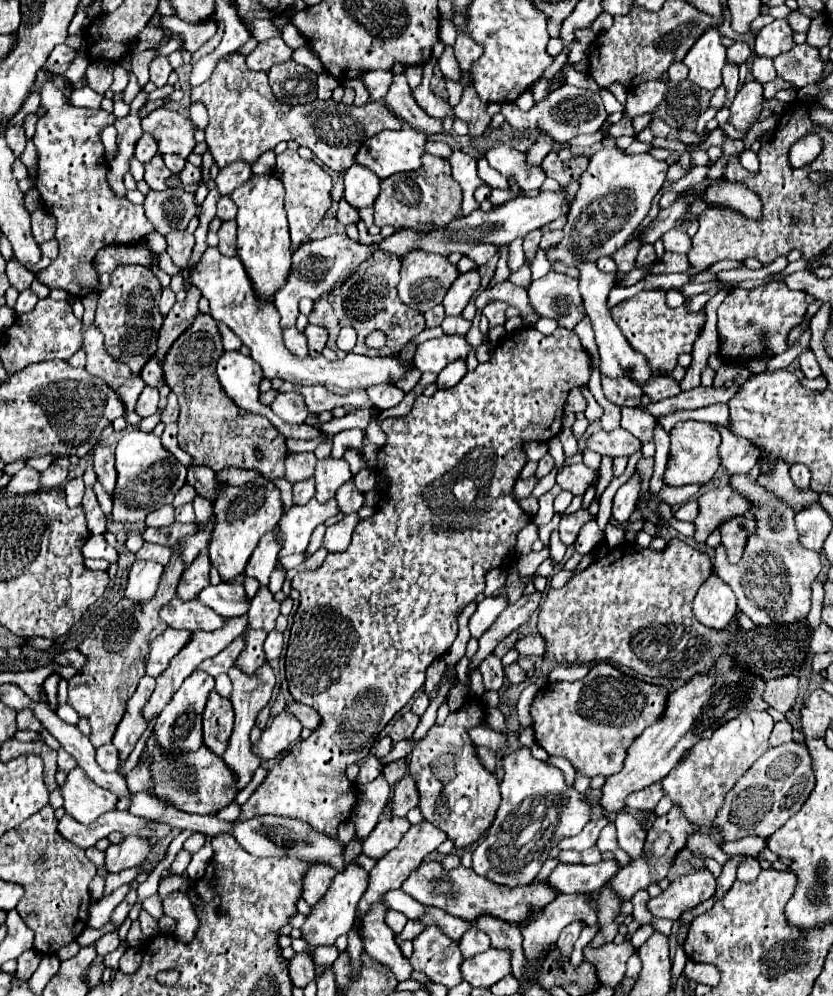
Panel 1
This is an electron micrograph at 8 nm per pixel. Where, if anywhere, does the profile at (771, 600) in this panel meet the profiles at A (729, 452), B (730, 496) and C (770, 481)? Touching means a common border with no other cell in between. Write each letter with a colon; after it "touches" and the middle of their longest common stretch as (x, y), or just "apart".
A: touches (738, 474)
B: touches (742, 494)
C: touches (775, 496)

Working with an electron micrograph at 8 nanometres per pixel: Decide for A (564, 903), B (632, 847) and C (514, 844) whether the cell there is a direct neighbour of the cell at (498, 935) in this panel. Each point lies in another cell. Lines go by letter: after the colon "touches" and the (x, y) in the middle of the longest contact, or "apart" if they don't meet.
A: touches (523, 955)
B: apart
C: apart

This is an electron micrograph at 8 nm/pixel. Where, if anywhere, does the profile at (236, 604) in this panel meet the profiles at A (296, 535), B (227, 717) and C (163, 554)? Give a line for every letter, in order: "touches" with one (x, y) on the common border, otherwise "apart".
A: apart
B: apart
C: apart

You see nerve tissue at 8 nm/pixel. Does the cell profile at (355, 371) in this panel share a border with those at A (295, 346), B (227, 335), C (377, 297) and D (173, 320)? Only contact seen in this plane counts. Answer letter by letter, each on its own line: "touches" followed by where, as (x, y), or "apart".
A: touches (289, 349)
B: touches (232, 330)
C: touches (374, 355)
D: touches (198, 288)

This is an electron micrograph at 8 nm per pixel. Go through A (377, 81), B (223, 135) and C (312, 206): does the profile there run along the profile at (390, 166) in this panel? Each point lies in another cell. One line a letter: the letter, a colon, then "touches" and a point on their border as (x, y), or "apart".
A: apart
B: touches (374, 135)
C: apart

